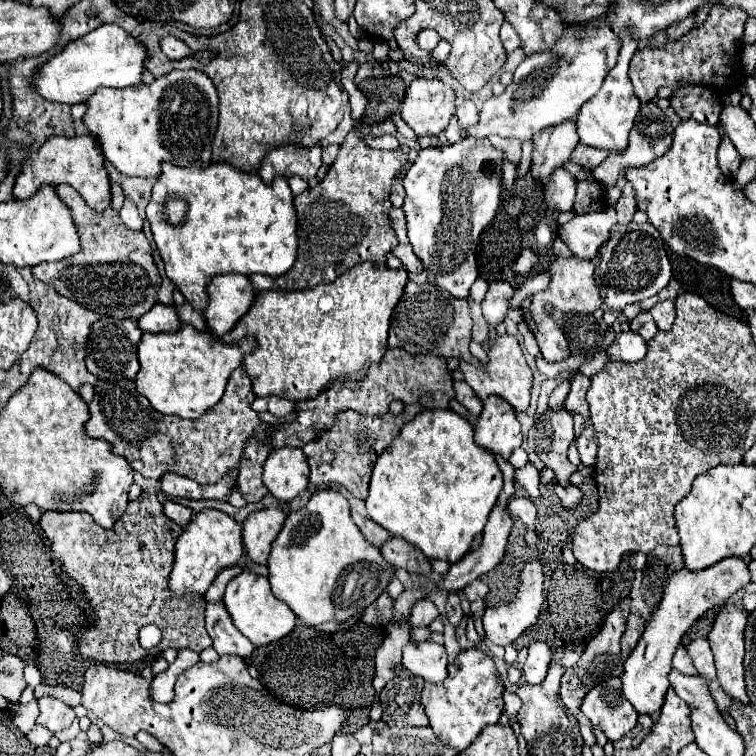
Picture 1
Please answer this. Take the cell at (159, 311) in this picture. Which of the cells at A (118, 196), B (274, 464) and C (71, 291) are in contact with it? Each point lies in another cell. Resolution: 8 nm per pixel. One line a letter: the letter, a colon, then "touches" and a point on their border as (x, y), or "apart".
A: apart
B: apart
C: touches (148, 311)

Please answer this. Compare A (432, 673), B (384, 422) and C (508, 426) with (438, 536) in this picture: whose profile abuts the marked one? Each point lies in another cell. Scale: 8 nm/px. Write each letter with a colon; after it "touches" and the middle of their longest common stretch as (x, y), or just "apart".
A: apart
B: touches (377, 459)
C: touches (479, 445)

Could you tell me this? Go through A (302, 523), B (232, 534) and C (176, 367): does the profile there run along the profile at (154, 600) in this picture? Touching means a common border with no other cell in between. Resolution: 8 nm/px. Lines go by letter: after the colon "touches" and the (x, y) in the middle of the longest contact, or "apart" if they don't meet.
A: apart
B: touches (171, 571)
C: apart

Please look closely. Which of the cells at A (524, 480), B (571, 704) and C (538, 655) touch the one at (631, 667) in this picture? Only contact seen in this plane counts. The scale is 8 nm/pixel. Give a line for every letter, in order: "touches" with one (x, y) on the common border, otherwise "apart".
A: apart
B: touches (622, 668)
C: apart

